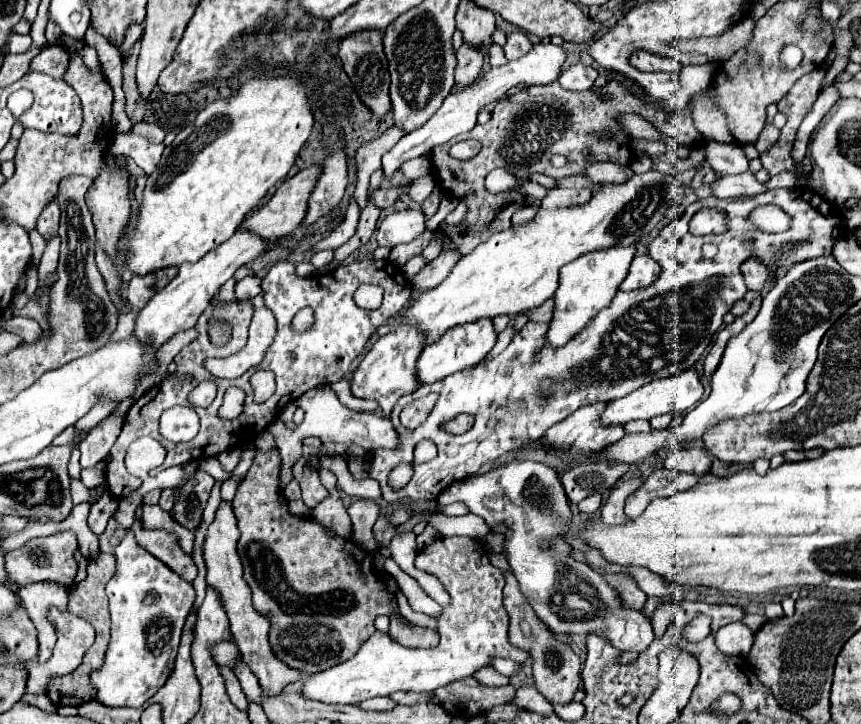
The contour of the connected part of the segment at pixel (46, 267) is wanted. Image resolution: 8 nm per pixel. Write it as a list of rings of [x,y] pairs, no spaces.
[[[54,236],[50,238],[50,242],[46,244],[46,250],[40,258],[40,266],[38,266],[38,278],[44,280],[50,272],[56,270],[56,264],[58,264],[58,248],[60,248],[60,238]]]

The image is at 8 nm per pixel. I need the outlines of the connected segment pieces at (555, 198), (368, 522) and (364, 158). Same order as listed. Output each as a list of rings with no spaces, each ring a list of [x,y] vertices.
[[[554,188],[542,200],[542,208],[552,210],[552,208],[560,208],[560,206],[582,206],[588,200],[590,200],[590,190],[560,190],[560,188]]]
[[[358,500],[352,502],[346,510],[348,510],[348,516],[352,518],[352,526],[354,526],[354,542],[364,550],[374,552],[378,546],[372,536],[372,526],[374,526],[376,518],[380,516],[378,504],[374,504],[372,500]]]
[[[390,126],[382,136],[378,136],[378,138],[372,140],[372,142],[364,142],[364,144],[356,150],[356,166],[358,172],[354,197],[360,211],[362,211],[367,204],[370,174],[378,168],[382,154],[386,154],[404,134],[406,134],[406,130],[398,130],[398,126]]]

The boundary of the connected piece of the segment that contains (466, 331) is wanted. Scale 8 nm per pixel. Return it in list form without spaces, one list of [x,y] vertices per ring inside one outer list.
[[[478,320],[474,324],[456,326],[456,328],[448,330],[440,342],[436,342],[434,346],[426,346],[422,350],[422,354],[416,362],[416,378],[420,384],[434,384],[454,372],[476,366],[494,348],[494,342],[496,342],[496,332],[494,332],[494,326],[490,320]]]

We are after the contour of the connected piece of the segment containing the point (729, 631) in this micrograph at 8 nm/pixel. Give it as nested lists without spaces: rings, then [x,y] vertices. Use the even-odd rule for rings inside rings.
[[[732,622],[716,632],[716,646],[726,654],[746,656],[752,648],[754,634],[742,622]]]

